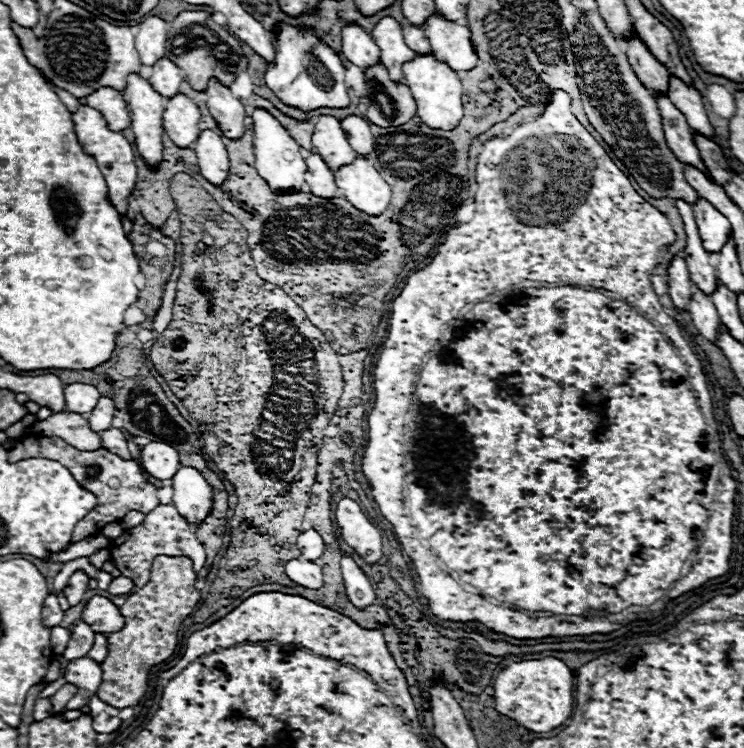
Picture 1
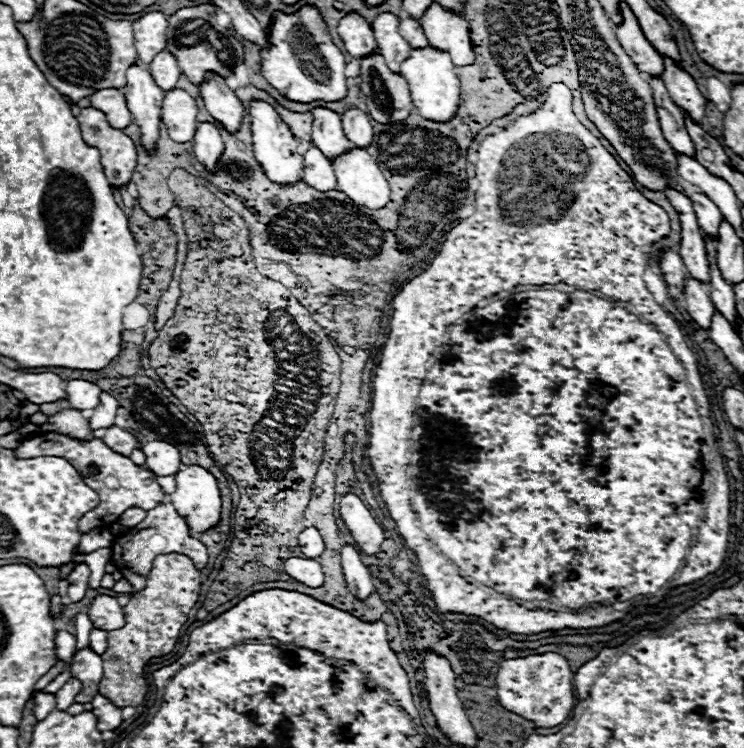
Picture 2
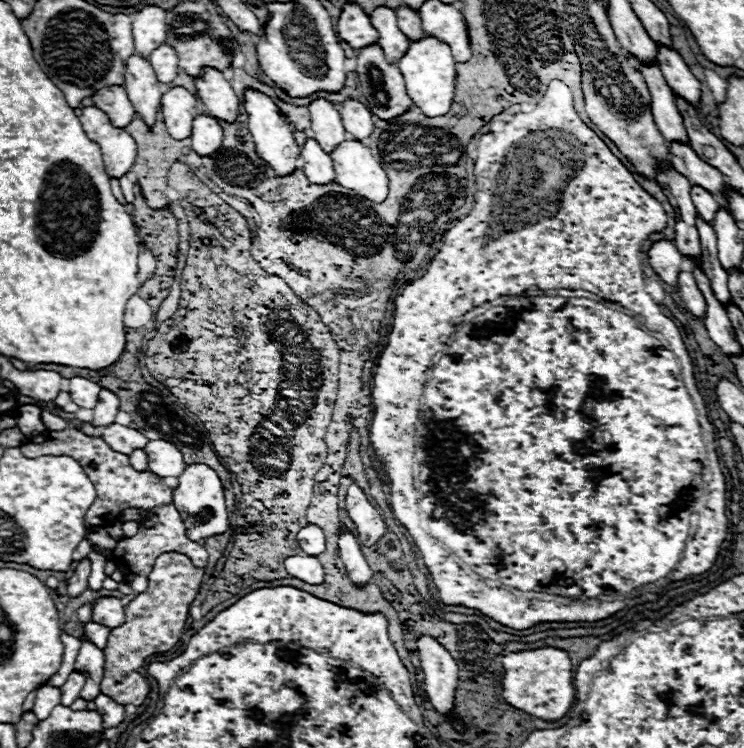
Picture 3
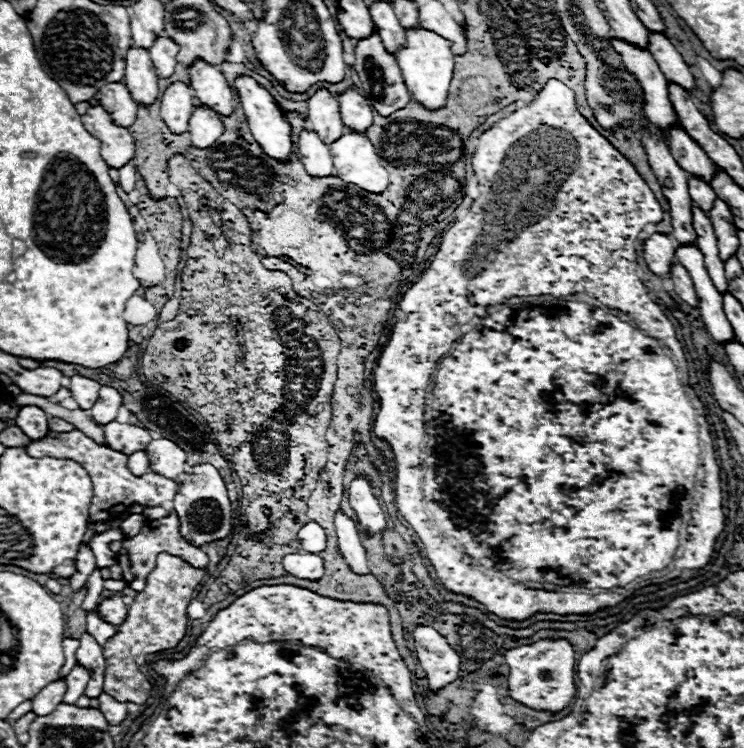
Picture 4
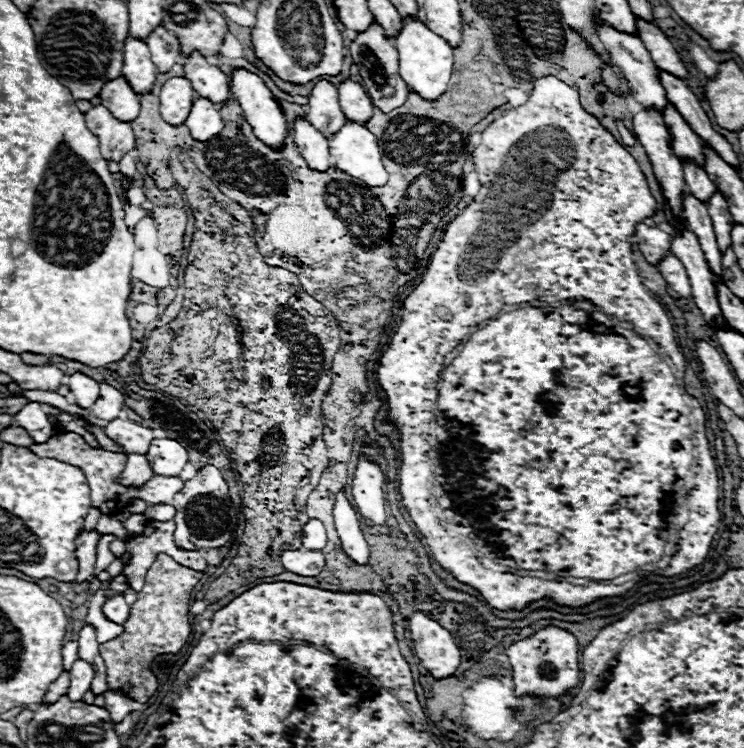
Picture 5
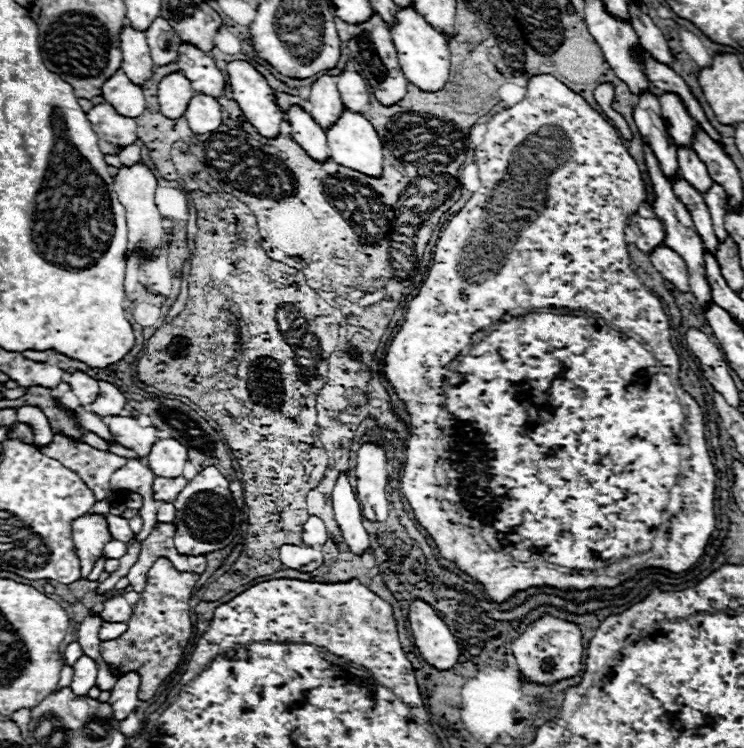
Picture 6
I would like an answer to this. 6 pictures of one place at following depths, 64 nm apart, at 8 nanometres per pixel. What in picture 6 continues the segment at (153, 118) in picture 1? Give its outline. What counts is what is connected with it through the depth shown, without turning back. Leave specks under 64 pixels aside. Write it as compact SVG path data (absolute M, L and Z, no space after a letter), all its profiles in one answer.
M126 24L120 30L120 50L122 50L122 70L126 76L136 82L144 84L152 70L152 58L146 44L146 34Z

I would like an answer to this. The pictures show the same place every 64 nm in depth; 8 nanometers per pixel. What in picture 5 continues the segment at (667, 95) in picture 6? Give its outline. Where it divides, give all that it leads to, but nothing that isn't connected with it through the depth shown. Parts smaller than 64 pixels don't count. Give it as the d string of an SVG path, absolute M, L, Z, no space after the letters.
M666 102L662 112L664 112L664 122L668 128L668 134L672 136L672 148L676 148L676 156L680 156L680 158L688 156L696 164L704 166L700 136L696 136L696 132L692 132L690 124L682 118L682 114L678 112L678 108L672 102Z

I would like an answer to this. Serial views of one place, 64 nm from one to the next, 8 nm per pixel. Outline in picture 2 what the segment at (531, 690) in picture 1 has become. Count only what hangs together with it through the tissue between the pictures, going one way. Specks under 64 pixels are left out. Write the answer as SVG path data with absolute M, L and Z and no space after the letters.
M546 652L526 658L508 658L502 662L496 686L498 686L498 700L500 704L532 720L538 728L552 728L564 722L574 708L574 686L572 686L572 670L568 660L562 654Z

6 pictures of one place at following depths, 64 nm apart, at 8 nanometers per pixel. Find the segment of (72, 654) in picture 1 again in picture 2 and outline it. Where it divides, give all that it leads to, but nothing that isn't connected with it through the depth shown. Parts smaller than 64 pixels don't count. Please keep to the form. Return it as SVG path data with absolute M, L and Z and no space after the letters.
M80 612L80 614L76 614L74 624L76 624L76 644L78 644L78 650L80 650L80 648L88 646L88 642L90 642L88 638L90 638L92 622L90 622L90 618L88 618L86 612Z

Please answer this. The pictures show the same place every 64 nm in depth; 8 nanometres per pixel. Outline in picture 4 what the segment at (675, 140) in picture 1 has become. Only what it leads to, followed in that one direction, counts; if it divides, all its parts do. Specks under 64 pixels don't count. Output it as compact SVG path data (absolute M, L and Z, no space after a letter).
M616 36L610 38L610 44L620 54L626 70L642 86L644 116L648 116L652 124L668 130L668 124L676 118L676 112L672 110L672 102L668 98L668 80L660 72L652 54Z

